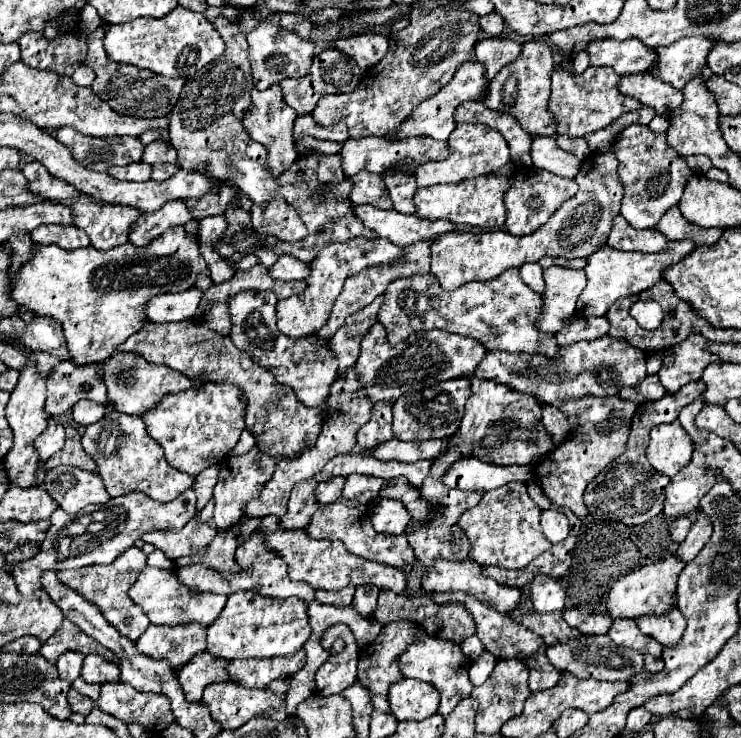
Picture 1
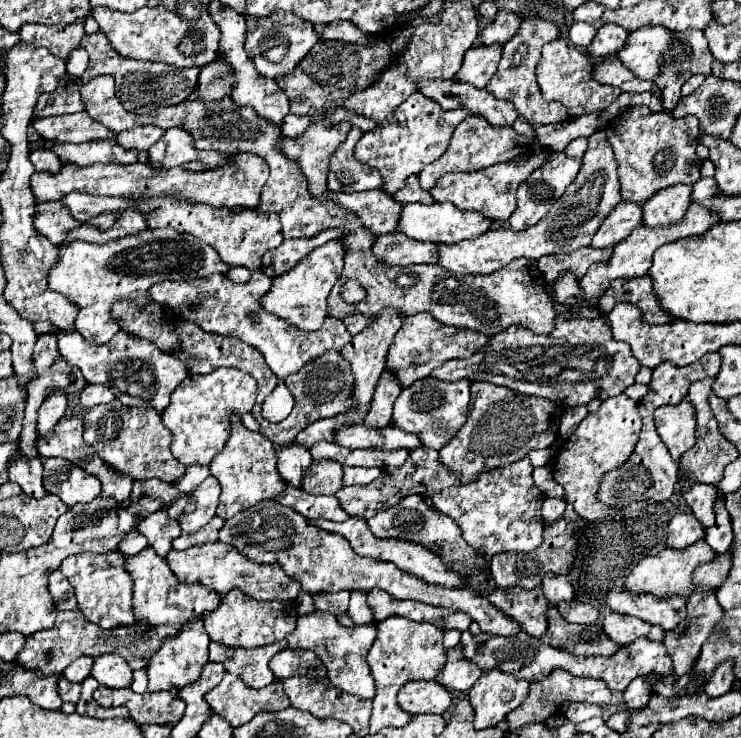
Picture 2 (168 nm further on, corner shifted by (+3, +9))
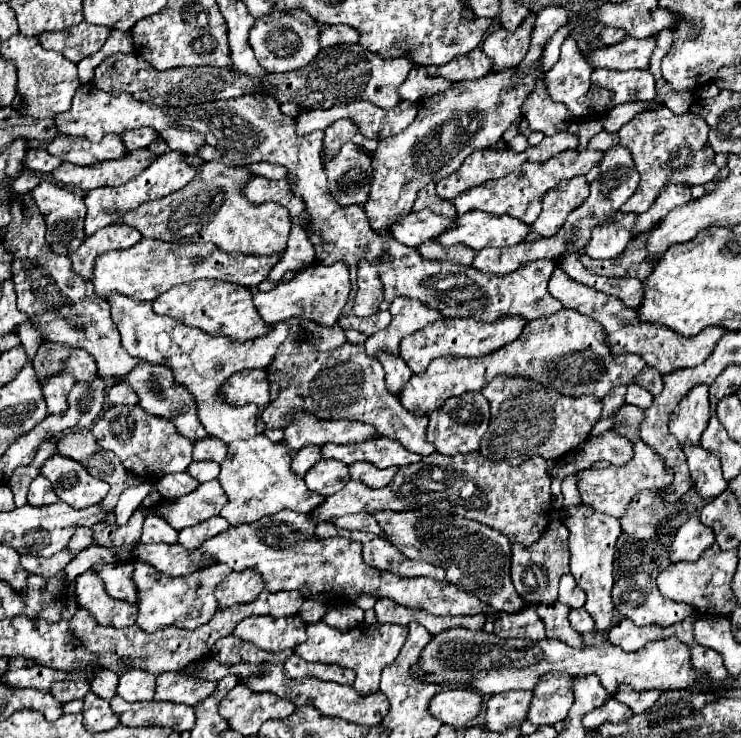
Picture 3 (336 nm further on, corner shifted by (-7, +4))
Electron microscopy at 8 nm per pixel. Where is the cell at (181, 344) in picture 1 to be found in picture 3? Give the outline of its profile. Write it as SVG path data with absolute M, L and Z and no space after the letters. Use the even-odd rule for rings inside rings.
M289 336L287 342L283 342L275 354L275 358L271 360L271 364L265 368L267 372L267 380L271 384L279 384L279 394L277 398L263 410L261 418L265 420L267 428L281 428L285 430L287 426L283 426L283 420L285 418L291 418L291 416L299 416L303 412L309 412L321 420L359 420L359 422L367 422L371 426L377 428L377 432L385 438L395 438L399 440L405 448L421 454L421 456L427 456L427 454L433 454L435 448L427 442L425 438L425 428L427 428L427 416L413 416L413 414L407 414L407 410L403 410L401 402L397 396L389 394L385 384L383 384L383 366L379 360L371 358L365 354L363 346L355 346L351 342L345 342L343 346L335 348L335 350L329 350L329 352L315 352L311 346L303 344L303 346L297 346L299 338L297 336Z

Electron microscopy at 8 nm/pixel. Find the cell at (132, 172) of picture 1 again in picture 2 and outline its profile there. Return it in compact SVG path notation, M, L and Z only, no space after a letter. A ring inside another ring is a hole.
M87 141L87 143L55 143L53 151L61 161L75 165L93 165L93 163L135 163L137 151L123 149L117 141Z

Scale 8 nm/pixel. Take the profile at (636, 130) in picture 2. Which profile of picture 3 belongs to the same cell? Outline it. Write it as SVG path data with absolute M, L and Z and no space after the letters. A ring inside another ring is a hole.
M659 106L657 110L645 110L637 114L633 120L629 120L617 134L619 144L629 148L635 168L641 174L641 182L635 194L625 202L621 210L643 214L647 208L651 208L651 204L659 196L659 190L667 184L697 186L713 180L719 168L713 164L715 152L707 142L707 132L709 126L707 122L703 122L703 118L691 112L677 116L671 110L667 110L667 106Z

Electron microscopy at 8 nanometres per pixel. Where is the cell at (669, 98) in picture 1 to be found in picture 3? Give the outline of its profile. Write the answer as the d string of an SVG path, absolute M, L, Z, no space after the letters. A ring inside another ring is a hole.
M597 68L591 74L591 82L613 92L609 108L623 102L651 102L657 96L656 82L647 70L617 72L609 68Z

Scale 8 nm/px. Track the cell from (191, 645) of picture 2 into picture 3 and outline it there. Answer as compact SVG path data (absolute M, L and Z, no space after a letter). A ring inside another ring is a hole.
M183 668L177 672L163 672L157 676L155 700L169 700L181 704L195 704L207 698L215 690L217 682L203 682L203 678L191 678L183 674Z

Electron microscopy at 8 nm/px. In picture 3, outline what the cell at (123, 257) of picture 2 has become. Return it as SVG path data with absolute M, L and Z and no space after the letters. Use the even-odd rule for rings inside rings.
M141 238L135 246L127 250L111 250L95 258L93 268L93 288L95 294L107 300L113 292L139 298L139 300L153 300L161 292L167 292L175 284L193 282L199 278L215 278L235 282L247 288L261 284L269 270L279 262L279 258L259 258L259 256L245 256L245 254L223 254L217 246L211 244L195 244L195 242L163 242L153 238Z

